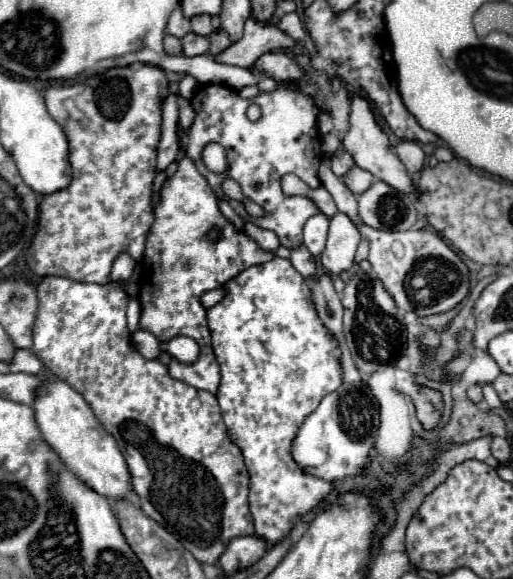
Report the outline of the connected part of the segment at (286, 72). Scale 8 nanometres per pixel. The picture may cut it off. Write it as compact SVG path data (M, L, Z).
M287 53L263 54L254 64L258 71L272 77L275 81L293 81L293 77L303 77L303 69Z

